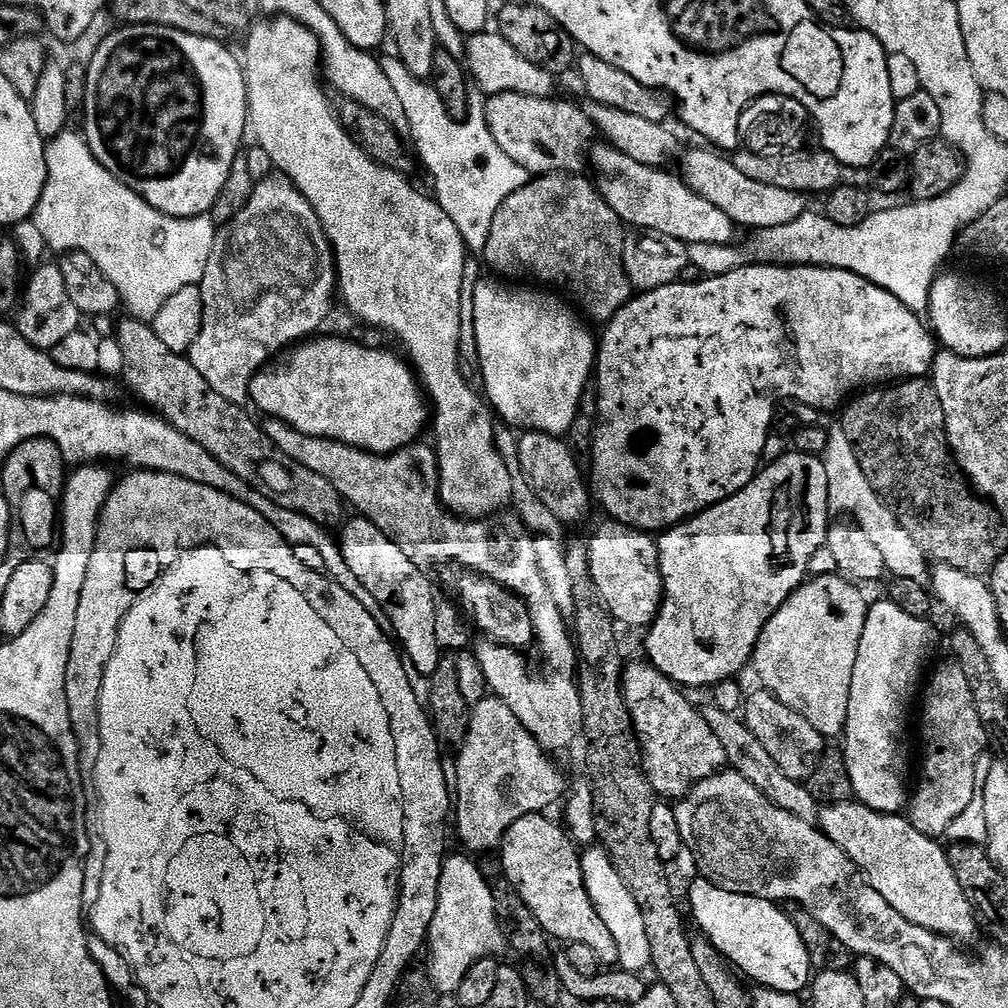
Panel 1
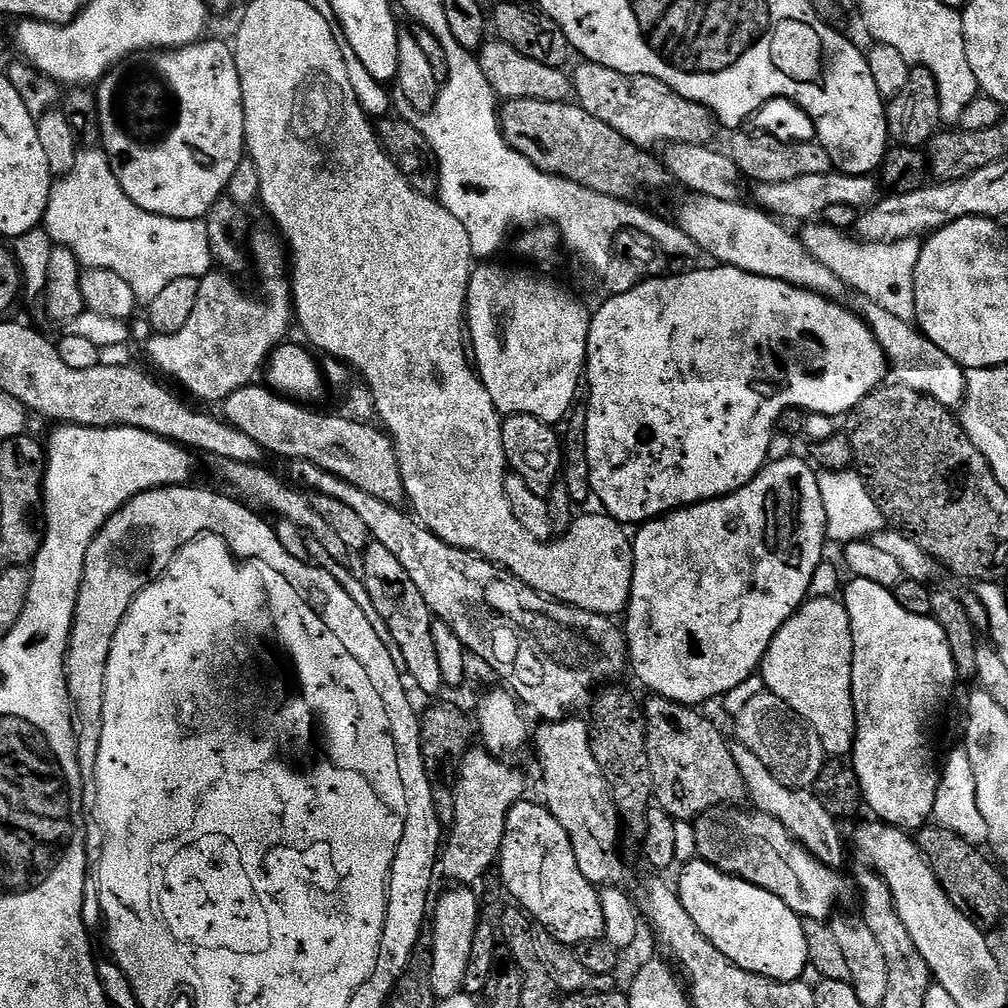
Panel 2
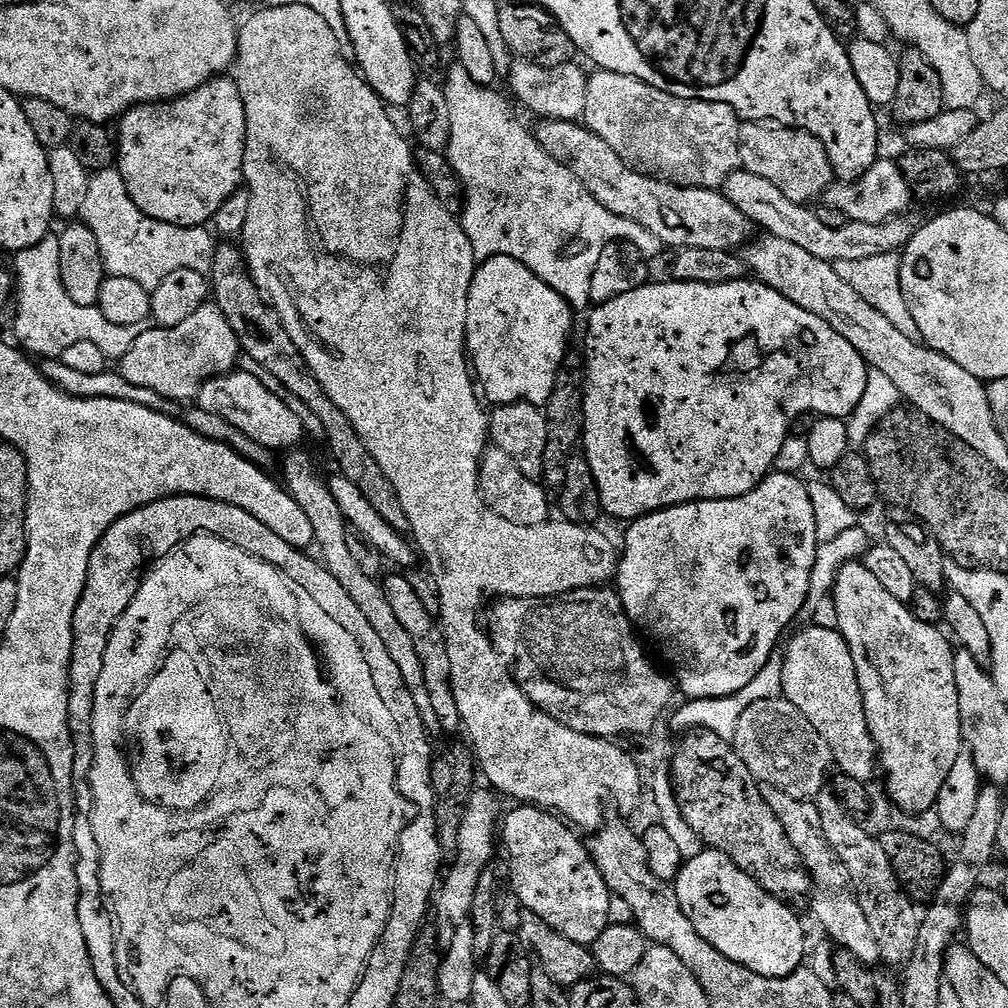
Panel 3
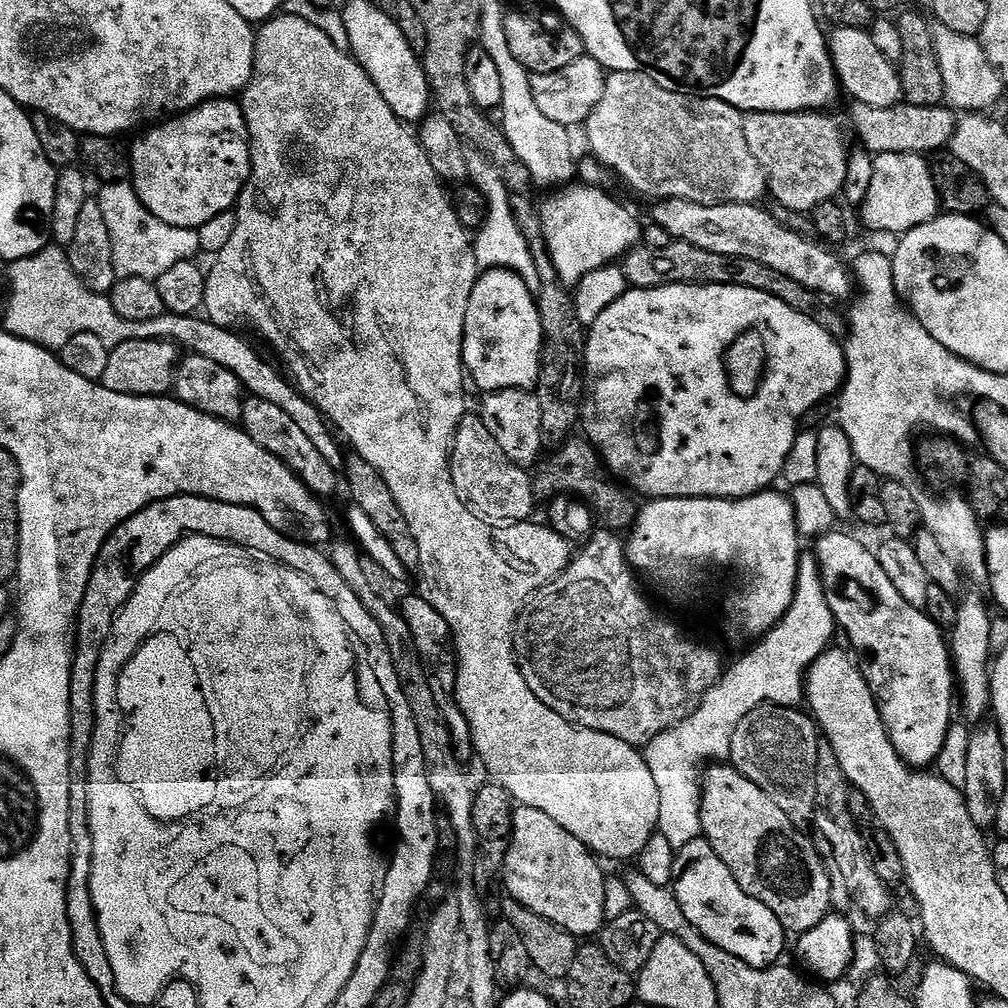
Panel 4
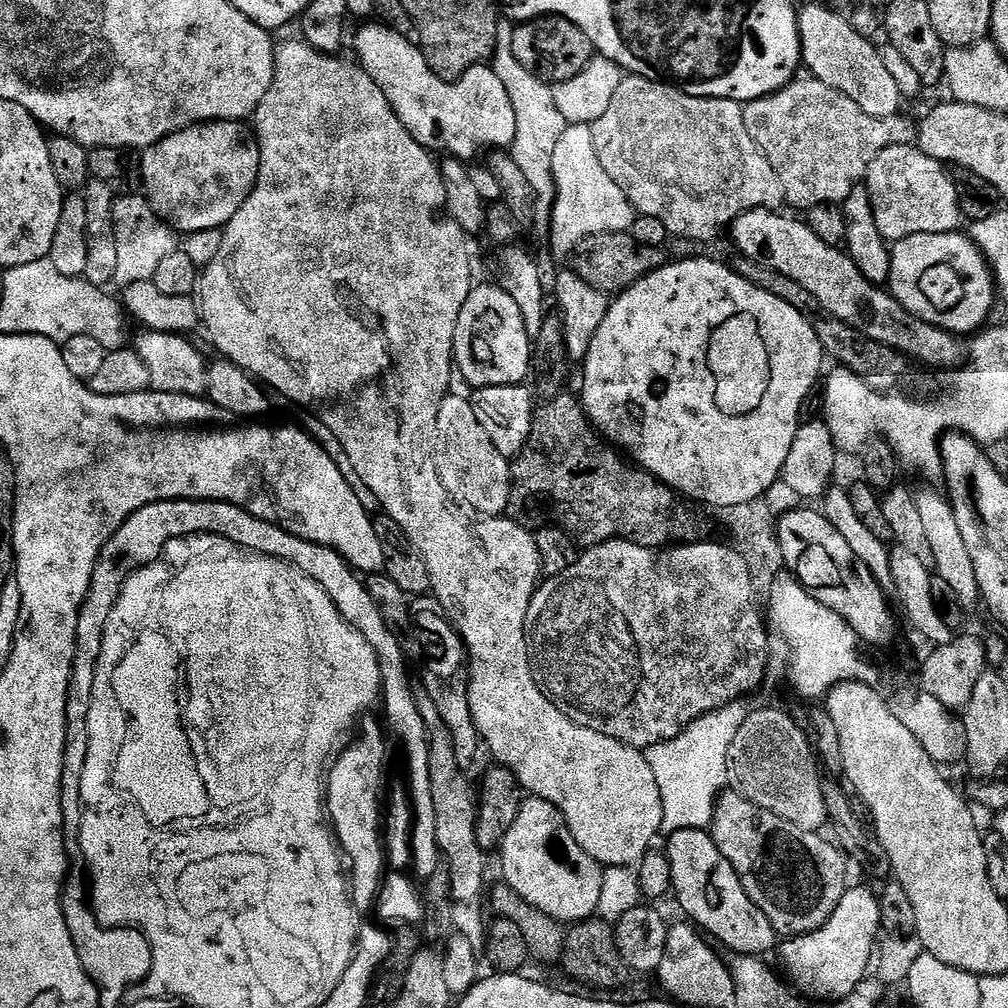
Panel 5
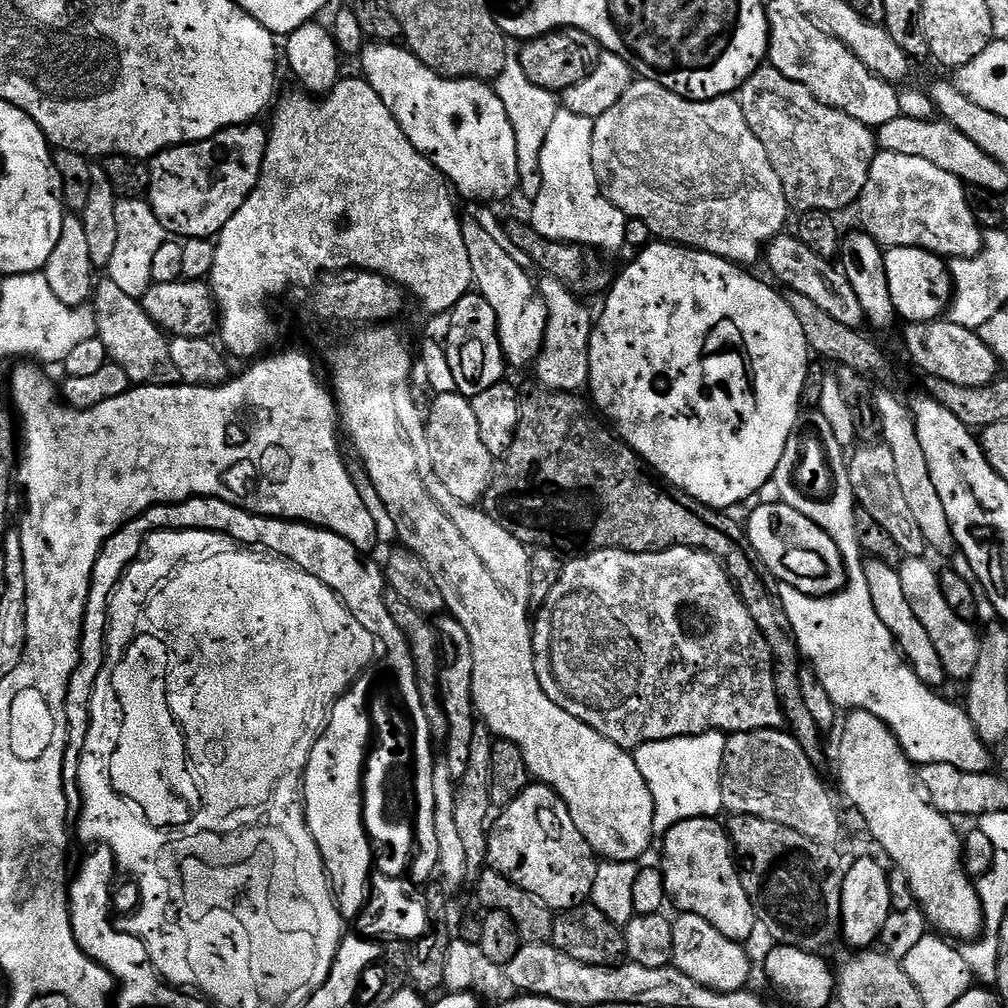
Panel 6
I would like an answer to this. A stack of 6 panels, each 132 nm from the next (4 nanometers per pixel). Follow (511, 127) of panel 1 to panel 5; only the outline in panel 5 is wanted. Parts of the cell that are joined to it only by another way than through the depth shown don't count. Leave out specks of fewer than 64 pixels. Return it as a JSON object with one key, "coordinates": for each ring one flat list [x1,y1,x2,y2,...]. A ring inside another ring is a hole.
{"coordinates":[[755,208,749,212,743,212,731,224,732,240,736,243,737,250,741,252,739,255,743,259,753,260,755,264,761,264,771,272,786,274,786,278,794,278,794,282,798,282,798,286,802,286,802,290,810,290,810,294,814,294,816,301,834,318,846,322,854,330,866,334,866,338,887,348,892,348,901,356,908,357,909,361,916,363,917,360,918,363,925,364,928,368,948,368,947,370,955,370,965,363,965,341,955,332,947,332,938,326,922,322,922,318,907,312,892,297,891,291,885,290,881,285,871,284,865,278,862,270,858,270,858,266,854,266,847,251,832,248,826,242,822,242,822,238,818,238,818,234,814,234,814,230,810,230,803,219,795,220,794,217,783,216,782,213,783,211,770,208]]}

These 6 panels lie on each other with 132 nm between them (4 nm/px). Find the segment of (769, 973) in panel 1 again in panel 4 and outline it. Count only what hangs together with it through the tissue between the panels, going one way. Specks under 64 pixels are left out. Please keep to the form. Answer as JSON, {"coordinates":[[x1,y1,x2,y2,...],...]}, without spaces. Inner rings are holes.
{"coordinates":[[701,838,679,848,674,862,674,878,670,885,682,914,710,943,742,958,755,968,771,968,781,963,786,933,774,910,762,906,734,882,734,874,726,870,722,858,714,854,708,841]]}

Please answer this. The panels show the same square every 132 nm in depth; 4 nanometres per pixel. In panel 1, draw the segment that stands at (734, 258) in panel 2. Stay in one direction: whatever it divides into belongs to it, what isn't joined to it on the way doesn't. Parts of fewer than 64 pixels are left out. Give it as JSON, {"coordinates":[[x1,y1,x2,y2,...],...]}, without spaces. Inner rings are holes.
{"coordinates":[[607,142,593,143,590,149,590,168,596,171,594,183,599,188,604,201,618,214,629,229,645,228,656,236,669,236,683,244,710,242,730,244,737,238,738,226,714,202,706,202,679,175,671,176,663,167,642,165,634,161,622,150]]}

